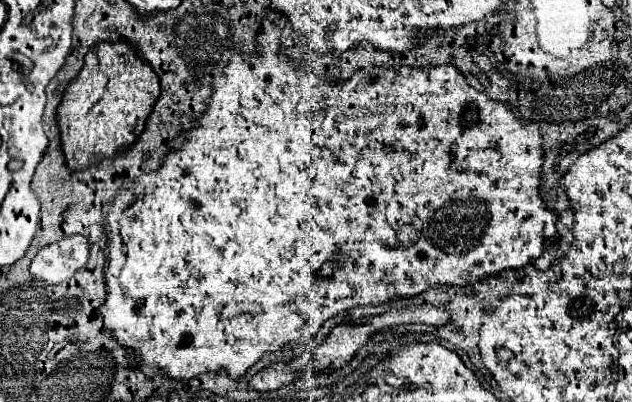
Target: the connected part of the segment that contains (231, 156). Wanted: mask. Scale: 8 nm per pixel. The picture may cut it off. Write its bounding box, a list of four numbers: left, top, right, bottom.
[102,19,558,379]

